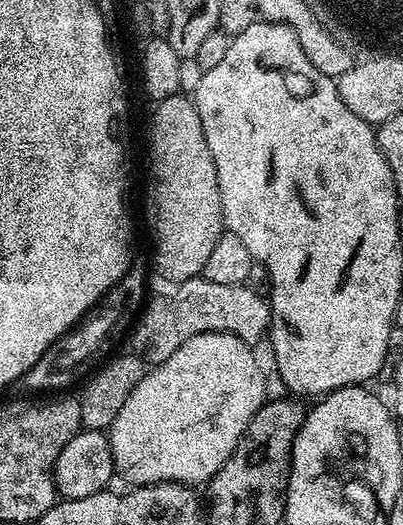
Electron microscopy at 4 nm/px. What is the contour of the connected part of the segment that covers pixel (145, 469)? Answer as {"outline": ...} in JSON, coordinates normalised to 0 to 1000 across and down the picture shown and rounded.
{"outline":[[[504,634],[481,638],[481,646],[462,646],[462,653],[452,653],[452,661],[442,661],[442,669],[432,669],[432,676],[422,676],[422,684],[380,693],[360,709],[357,720],[333,737],[333,745],[323,745],[313,768],[303,768],[303,783],[293,783],[283,806],[263,819],[270,848],[278,853],[285,899],[298,909],[308,907],[320,916],[320,926],[328,928],[390,924],[404,916],[442,916],[452,924],[489,928],[486,924],[504,926],[524,916],[529,905],[556,888],[561,874],[571,874],[581,851],[591,851],[591,844],[615,823],[620,798],[630,798],[630,790],[655,773],[660,762],[655,710],[645,705],[645,688],[625,674],[625,665],[628,659],[618,651],[591,646],[568,634]]]}

